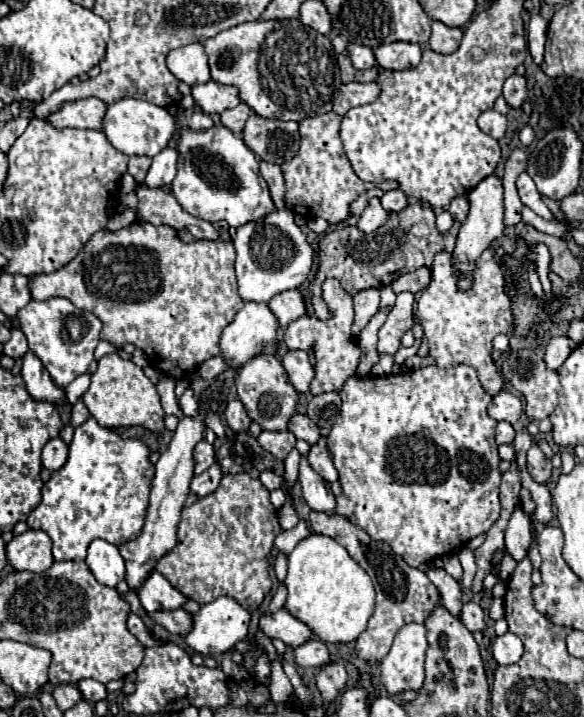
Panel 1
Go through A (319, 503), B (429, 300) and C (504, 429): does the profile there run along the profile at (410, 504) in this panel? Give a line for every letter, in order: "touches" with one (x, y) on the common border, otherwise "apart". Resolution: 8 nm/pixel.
A: touches (335, 505)
B: touches (471, 367)
C: touches (494, 434)

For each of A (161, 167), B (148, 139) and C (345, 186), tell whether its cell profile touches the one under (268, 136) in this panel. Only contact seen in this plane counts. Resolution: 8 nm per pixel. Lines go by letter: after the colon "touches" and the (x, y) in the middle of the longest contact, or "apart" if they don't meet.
A: apart
B: apart
C: touches (298, 147)

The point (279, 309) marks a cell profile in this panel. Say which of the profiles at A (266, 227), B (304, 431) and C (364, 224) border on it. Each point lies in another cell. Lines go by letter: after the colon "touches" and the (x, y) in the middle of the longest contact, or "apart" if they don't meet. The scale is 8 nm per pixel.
A: touches (282, 291)
B: apart
C: apart

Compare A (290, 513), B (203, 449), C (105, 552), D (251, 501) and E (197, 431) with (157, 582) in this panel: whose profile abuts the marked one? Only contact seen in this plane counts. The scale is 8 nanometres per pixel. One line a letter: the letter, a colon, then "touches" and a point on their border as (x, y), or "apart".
A: apart
B: apart
C: apart
D: touches (171, 583)
E: touches (142, 579)

